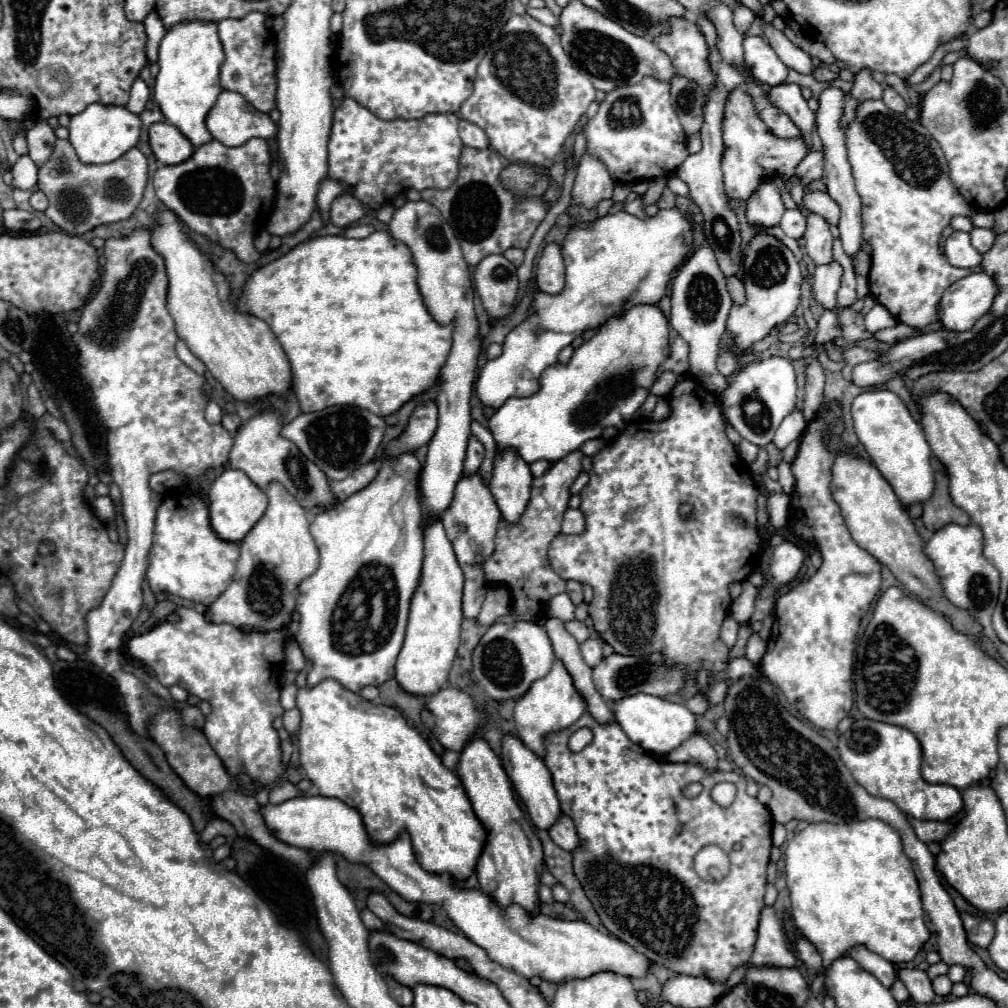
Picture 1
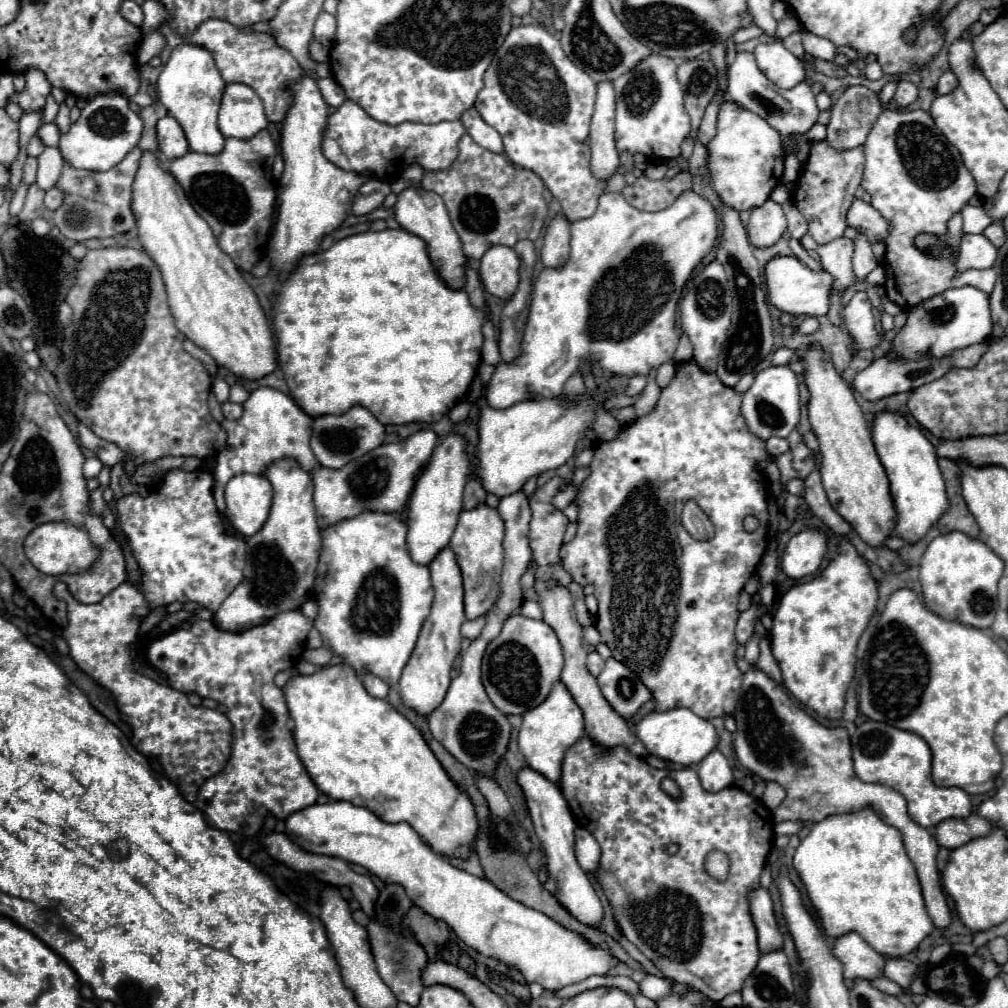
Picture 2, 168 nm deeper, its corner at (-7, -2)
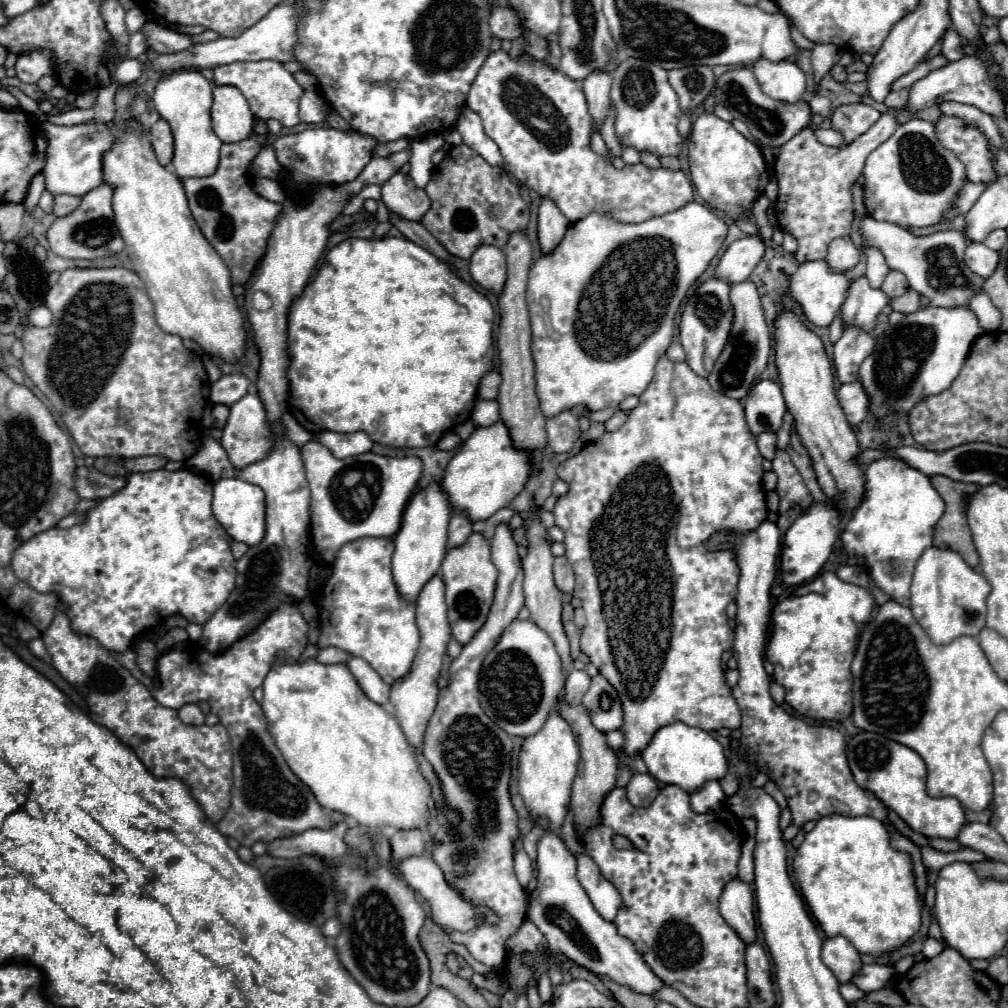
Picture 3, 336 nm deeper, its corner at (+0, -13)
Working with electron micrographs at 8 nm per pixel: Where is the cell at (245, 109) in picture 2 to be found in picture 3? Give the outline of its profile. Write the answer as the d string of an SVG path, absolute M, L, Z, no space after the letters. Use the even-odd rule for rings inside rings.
M214 86L212 128L222 142L240 142L252 134L254 116L236 86Z

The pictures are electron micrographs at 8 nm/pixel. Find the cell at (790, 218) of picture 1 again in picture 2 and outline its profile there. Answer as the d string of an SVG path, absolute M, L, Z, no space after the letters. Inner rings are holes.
M789 199L783 203L783 211L785 211L785 217L789 221L789 233L793 239L801 239L805 233L807 233L807 221L805 217L799 213L799 209L795 207L795 203Z

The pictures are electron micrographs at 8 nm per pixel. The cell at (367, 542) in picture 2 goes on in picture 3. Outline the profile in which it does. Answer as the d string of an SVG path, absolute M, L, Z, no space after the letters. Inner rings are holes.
M364 538L354 540L340 548L336 562L332 564L332 576L328 578L326 586L322 588L322 610L320 610L320 640L318 646L334 646L350 652L352 656L364 658L386 684L394 684L396 680L404 678L410 670L410 664L416 656L416 648L420 642L420 632L416 628L416 604L406 602L396 592L396 584L392 580L390 558L394 552L392 538Z

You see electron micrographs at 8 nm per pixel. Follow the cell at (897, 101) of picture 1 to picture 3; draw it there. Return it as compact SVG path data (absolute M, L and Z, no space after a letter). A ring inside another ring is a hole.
M892 90L892 92L886 96L884 104L886 104L888 108L892 108L892 110L900 110L900 108L906 104L906 100L908 100L908 90L898 90L898 92Z

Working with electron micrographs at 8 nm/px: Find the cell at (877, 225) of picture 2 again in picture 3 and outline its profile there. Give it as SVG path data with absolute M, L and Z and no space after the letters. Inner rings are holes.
M864 216L860 220L860 228L862 228L864 242L868 246L880 248L886 256L888 266L892 270L900 270L902 274L906 274L910 288L916 290L920 296L928 298L926 306L938 306L938 308L968 306L970 298L984 288L984 278L976 276L964 264L964 250L968 242L962 232L944 230L930 236L914 236L892 222L878 222L870 216ZM918 256L920 260L926 260L928 266L918 266Z

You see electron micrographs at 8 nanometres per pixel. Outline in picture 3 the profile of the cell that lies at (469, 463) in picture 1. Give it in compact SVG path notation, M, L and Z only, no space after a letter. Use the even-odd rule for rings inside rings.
M456 512L450 518L450 526L448 526L448 548L462 546L470 534L472 534L472 522L462 512Z

